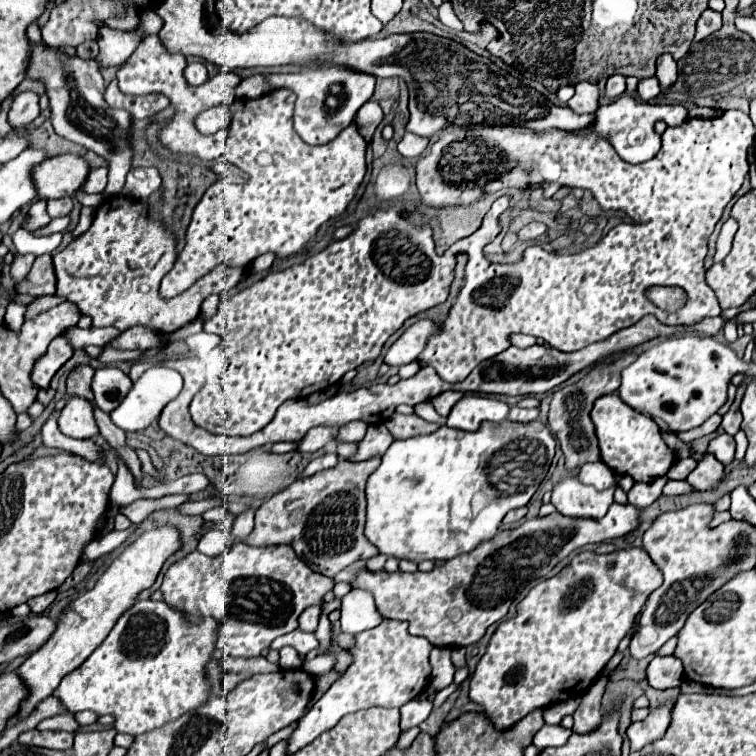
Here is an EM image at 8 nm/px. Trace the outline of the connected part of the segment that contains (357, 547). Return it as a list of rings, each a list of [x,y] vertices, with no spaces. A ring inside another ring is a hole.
[[[368,458],[364,462],[340,460],[336,468],[322,470],[310,478],[296,480],[286,490],[264,500],[256,510],[256,526],[248,536],[250,546],[278,546],[288,544],[294,548],[314,572],[328,578],[336,576],[356,560],[368,560],[378,550],[364,538],[366,522],[366,480],[378,468],[380,458]]]

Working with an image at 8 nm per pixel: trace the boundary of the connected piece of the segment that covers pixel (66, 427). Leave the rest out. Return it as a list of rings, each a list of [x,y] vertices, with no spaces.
[[[72,396],[60,414],[60,430],[62,434],[78,440],[88,440],[96,436],[98,426],[94,420],[94,404],[86,398]]]

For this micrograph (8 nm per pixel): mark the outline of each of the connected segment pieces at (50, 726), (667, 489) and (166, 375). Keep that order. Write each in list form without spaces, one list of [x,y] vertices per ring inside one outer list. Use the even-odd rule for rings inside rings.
[[[62,712],[62,714],[56,714],[52,718],[42,720],[36,728],[38,730],[64,730],[74,733],[79,729],[79,724],[70,712]]]
[[[668,480],[668,484],[662,490],[664,496],[682,496],[682,494],[692,494],[692,492],[694,488],[688,482],[674,482],[674,480]]]
[[[152,366],[134,382],[130,392],[126,394],[122,404],[110,414],[110,418],[124,432],[140,432],[140,430],[148,428],[160,416],[162,408],[170,400],[174,400],[180,394],[180,390],[182,390],[182,376],[176,370],[164,368],[164,366]]]

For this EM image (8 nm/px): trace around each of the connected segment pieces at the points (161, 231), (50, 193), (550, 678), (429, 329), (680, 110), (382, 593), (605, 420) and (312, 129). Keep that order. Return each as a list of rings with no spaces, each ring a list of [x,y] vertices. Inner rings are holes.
[[[162,190],[154,192],[146,200],[136,200],[130,196],[112,196],[104,200],[94,214],[94,222],[86,234],[72,240],[62,252],[54,254],[54,268],[58,280],[58,296],[76,304],[80,314],[92,318],[92,326],[104,328],[114,326],[118,330],[128,330],[132,326],[148,326],[160,334],[170,334],[188,322],[196,320],[200,314],[200,304],[212,292],[222,292],[232,288],[236,282],[208,282],[206,290],[198,290],[194,298],[194,308],[184,308],[184,296],[174,300],[164,300],[158,294],[162,276],[170,270],[176,260],[174,234],[162,226],[160,220],[152,220],[148,210],[158,206]]]
[[[62,154],[44,160],[34,170],[34,184],[40,198],[64,198],[76,194],[90,172],[88,162],[76,154]]]
[[[626,548],[612,554],[582,552],[556,576],[534,586],[516,606],[516,616],[500,622],[486,654],[470,678],[470,700],[482,706],[482,714],[496,730],[508,730],[534,710],[544,710],[556,702],[570,700],[588,692],[608,660],[616,654],[620,640],[630,630],[634,616],[646,598],[662,584],[662,572],[646,550]]]
[[[418,320],[410,328],[404,330],[404,334],[390,346],[390,350],[384,356],[384,362],[388,366],[404,366],[418,358],[418,354],[424,350],[426,340],[430,334],[438,330],[438,324],[432,320]]]
[[[620,96],[616,102],[608,106],[600,106],[596,112],[596,122],[590,130],[574,132],[574,134],[586,134],[596,132],[602,138],[608,138],[616,152],[622,156],[622,160],[630,164],[642,164],[650,158],[654,158],[660,150],[660,134],[654,130],[656,122],[664,122],[666,126],[678,126],[688,118],[688,110],[684,106],[668,106],[668,104],[646,104],[632,96]]]
[[[612,504],[608,514],[600,520],[594,518],[566,518],[558,512],[546,516],[546,518],[534,518],[526,520],[522,526],[514,530],[502,530],[490,542],[482,542],[476,550],[470,554],[460,554],[458,558],[452,558],[444,562],[442,566],[430,570],[430,572],[414,572],[414,574],[404,574],[404,572],[394,572],[388,574],[386,570],[380,572],[370,572],[370,570],[360,570],[354,580],[350,582],[352,588],[362,588],[370,590],[376,598],[376,606],[382,616],[392,618],[392,620],[406,620],[408,622],[408,632],[412,636],[424,636],[432,646],[438,648],[452,648],[452,646],[470,646],[476,644],[488,630],[490,624],[502,620],[508,614],[508,608],[516,594],[530,584],[532,580],[546,578],[548,572],[564,560],[570,552],[586,546],[586,544],[598,544],[598,542],[608,542],[612,538],[622,538],[636,530],[640,526],[640,510],[632,504],[622,506],[622,504]]]
[[[608,394],[596,400],[592,408],[592,422],[596,426],[600,460],[620,476],[632,476],[634,482],[654,482],[666,476],[670,466],[676,462],[676,454],[666,446],[658,424],[642,412],[626,406],[618,394]]]
[[[338,66],[306,70],[298,74],[272,74],[266,78],[274,88],[288,88],[298,96],[294,108],[294,130],[310,146],[322,146],[326,142],[332,142],[346,126],[350,126],[360,106],[370,100],[376,82],[376,78],[370,74]]]

